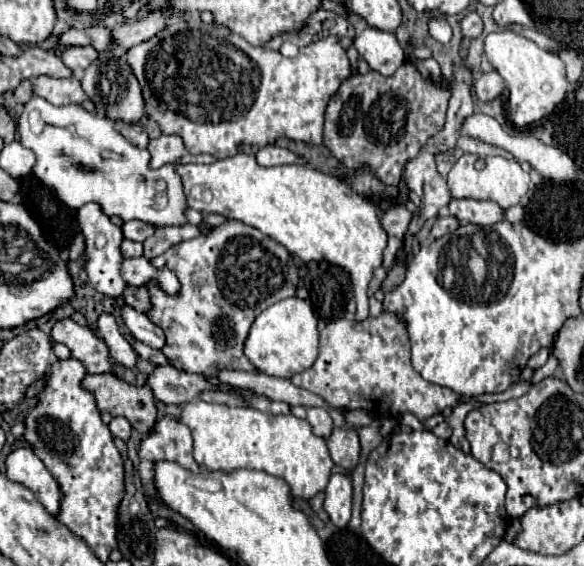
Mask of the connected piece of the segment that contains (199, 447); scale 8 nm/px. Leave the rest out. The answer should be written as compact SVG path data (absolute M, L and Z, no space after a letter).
M196 399L182 409L180 423L192 431L196 463L208 471L264 471L282 477L290 485L294 499L312 499L328 485L334 463L326 439L314 435L310 425L294 415L266 415L252 407L228 407Z

